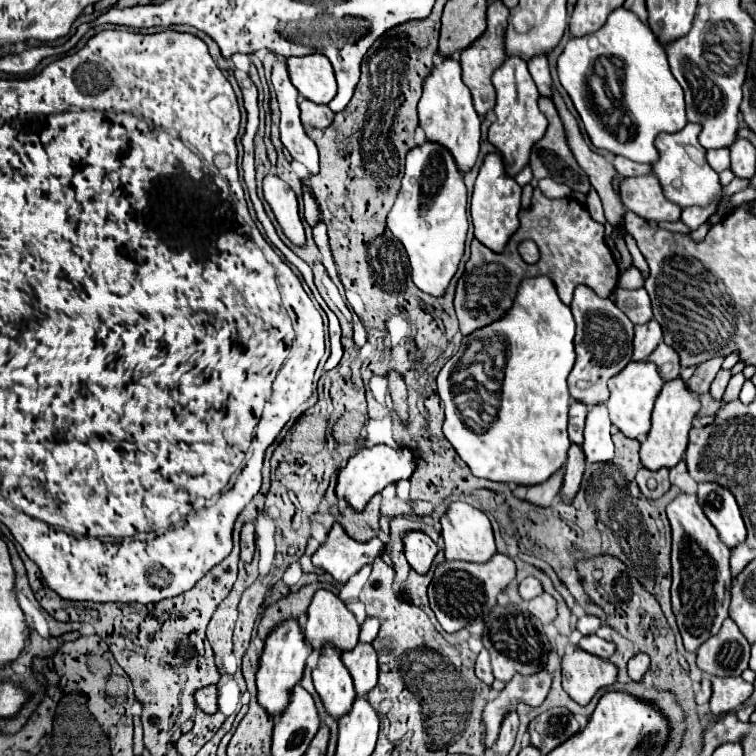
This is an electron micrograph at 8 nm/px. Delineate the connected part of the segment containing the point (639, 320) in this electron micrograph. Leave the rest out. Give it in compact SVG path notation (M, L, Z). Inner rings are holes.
M617 288L615 294L617 294L615 304L625 312L625 316L633 324L645 324L653 318L651 300L649 300L649 294L647 294L645 288L637 288L637 290Z

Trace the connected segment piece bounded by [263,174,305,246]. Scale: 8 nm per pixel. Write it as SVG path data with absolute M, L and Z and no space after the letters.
M267 174L263 180L263 194L267 204L271 206L283 234L295 244L305 246L305 230L299 218L297 196L277 174Z

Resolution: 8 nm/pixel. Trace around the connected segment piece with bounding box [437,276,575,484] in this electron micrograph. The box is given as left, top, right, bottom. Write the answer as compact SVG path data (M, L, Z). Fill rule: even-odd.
M545 276L525 278L521 280L513 306L505 312L505 316L465 336L461 350L441 368L437 376L437 388L445 404L443 434L475 476L495 482L539 484L563 466L571 446L567 436L567 410L571 398L567 376L575 364L573 336L575 322L571 310L557 296L553 280ZM491 336L505 340L507 364L503 370L501 404L497 416L485 432L477 434L463 422L463 416L453 402L451 372L471 340Z

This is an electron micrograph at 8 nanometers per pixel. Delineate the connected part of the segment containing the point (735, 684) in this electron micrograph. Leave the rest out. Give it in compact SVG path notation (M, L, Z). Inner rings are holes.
M713 676L713 696L709 708L713 714L727 714L741 706L753 692L753 686L743 678L719 678Z

